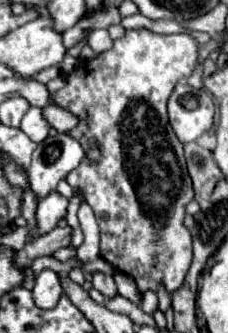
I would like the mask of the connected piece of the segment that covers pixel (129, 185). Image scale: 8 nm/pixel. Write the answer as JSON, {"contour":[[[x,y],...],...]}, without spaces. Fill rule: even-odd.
{"contour":[[[129,29],[109,51],[81,63],[67,75],[67,85],[55,93],[55,105],[71,111],[79,119],[79,125],[69,131],[69,135],[75,135],[81,145],[87,145],[87,139],[93,137],[103,153],[99,163],[85,159],[67,175],[67,183],[83,191],[85,201],[97,217],[101,229],[101,257],[121,273],[133,277],[139,293],[147,289],[157,291],[159,283],[165,283],[167,291],[179,289],[191,265],[191,233],[185,229],[183,217],[185,205],[193,199],[193,187],[185,167],[183,145],[173,129],[169,129],[165,105],[175,83],[193,73],[197,55],[199,45],[189,33],[159,35],[149,29]]]}

